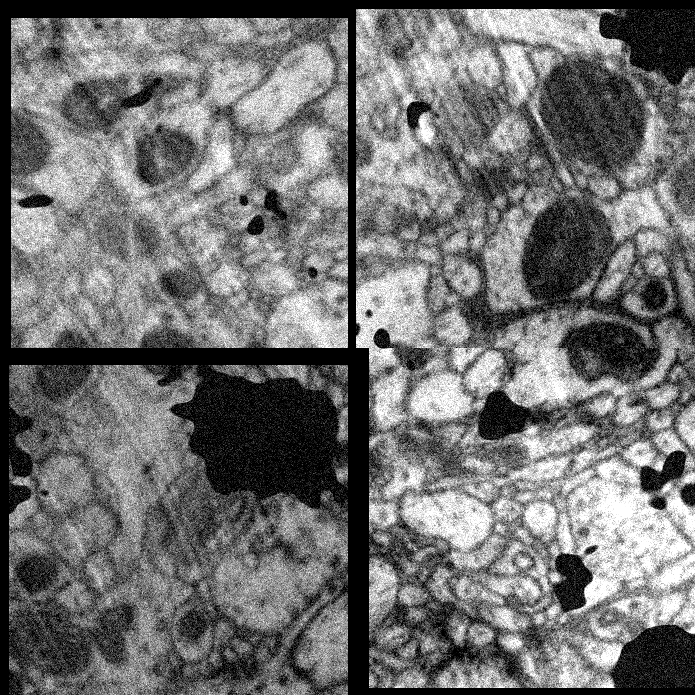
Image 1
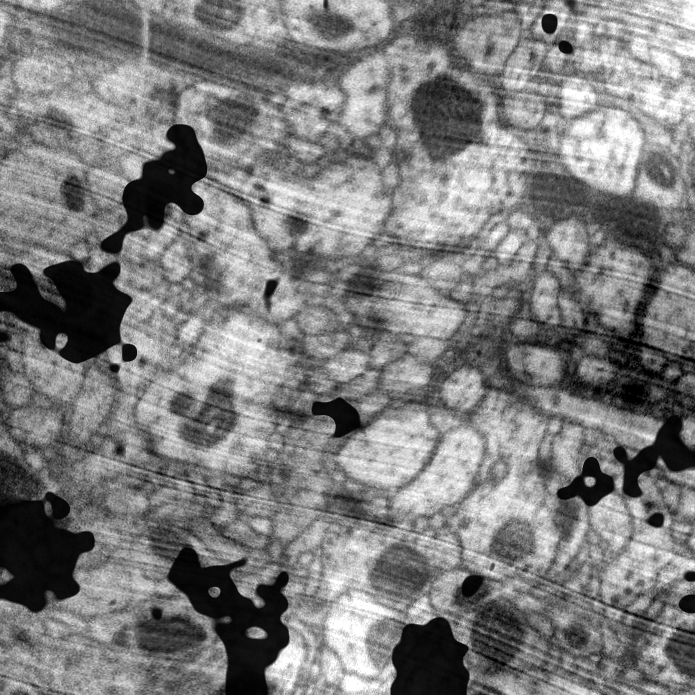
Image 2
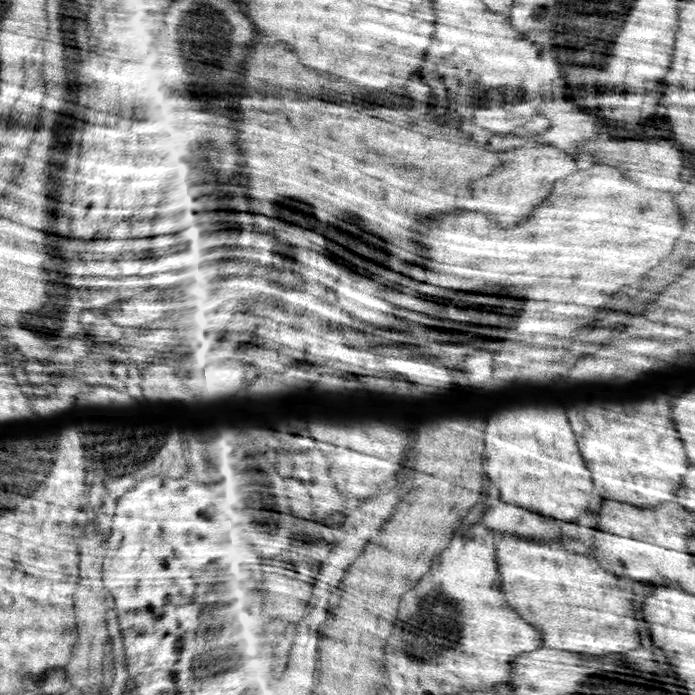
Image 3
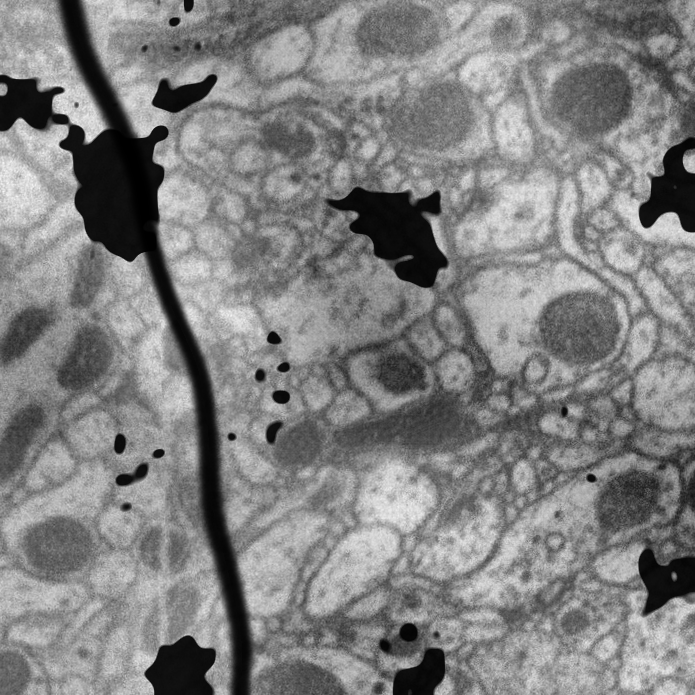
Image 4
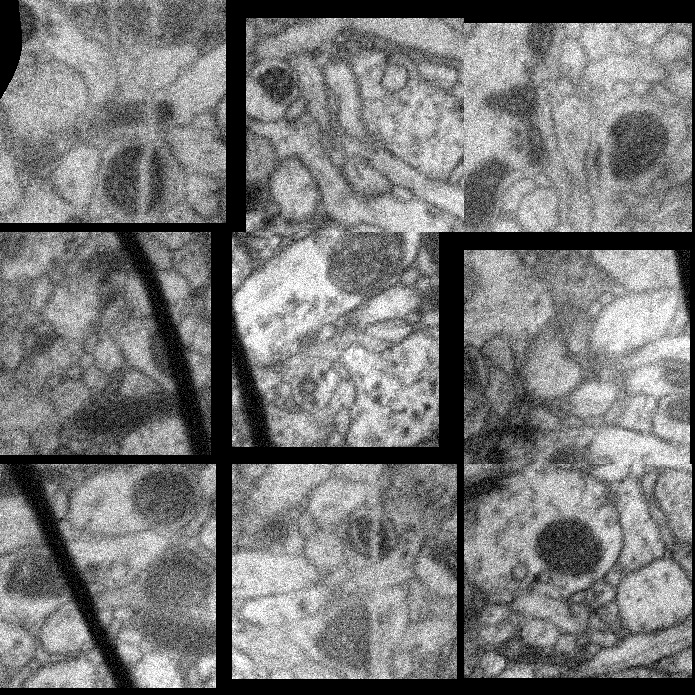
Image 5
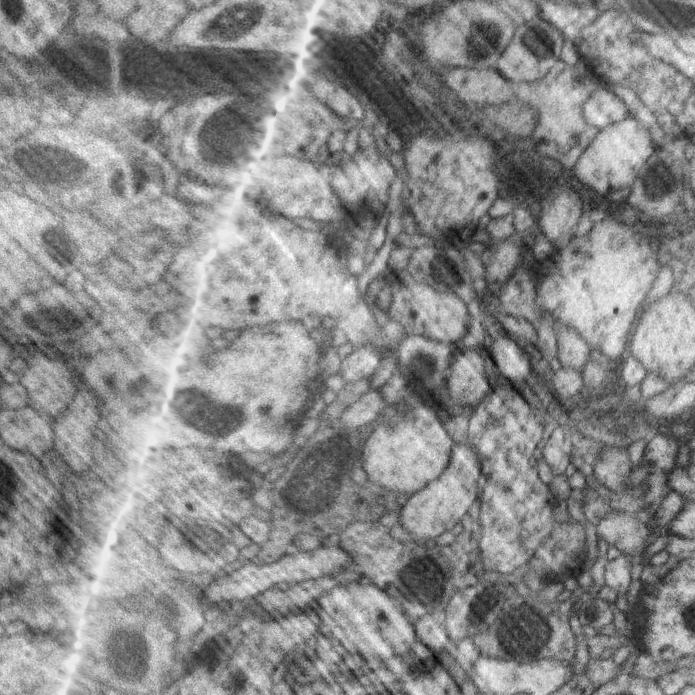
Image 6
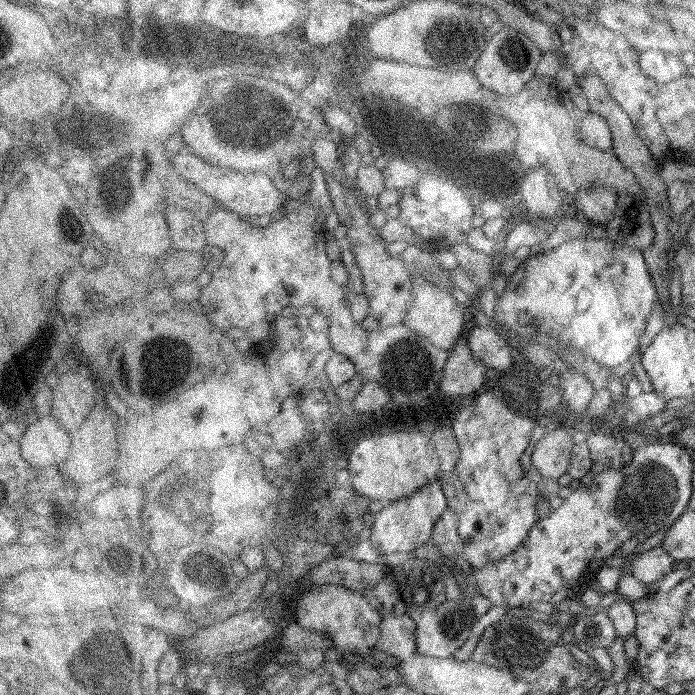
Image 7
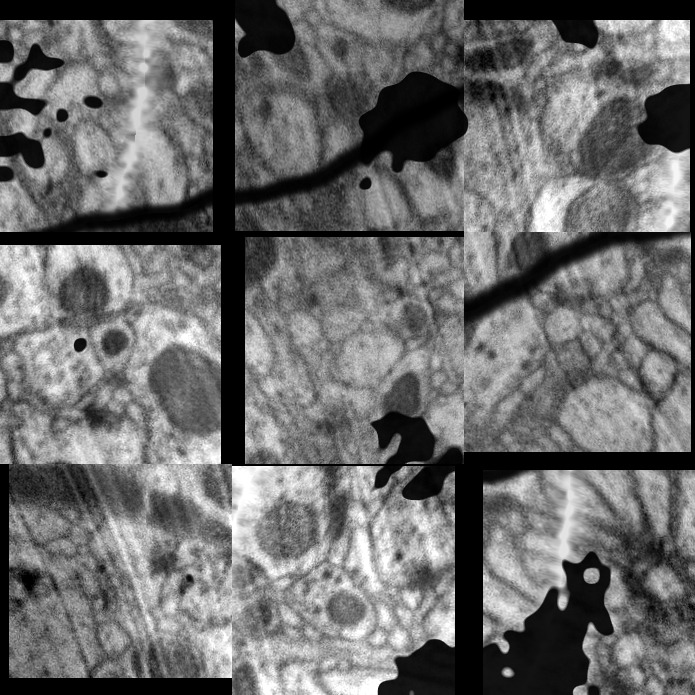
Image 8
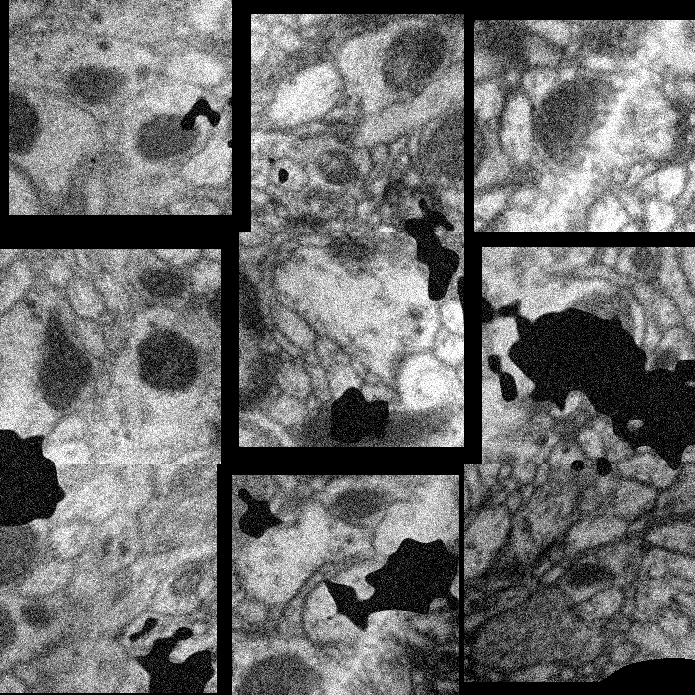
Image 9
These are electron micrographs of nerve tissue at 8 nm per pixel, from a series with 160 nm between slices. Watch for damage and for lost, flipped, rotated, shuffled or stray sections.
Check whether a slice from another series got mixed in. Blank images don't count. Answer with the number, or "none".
3

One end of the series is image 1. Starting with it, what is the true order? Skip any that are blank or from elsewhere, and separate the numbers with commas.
1, 9, 4, 5, 7, 6, 2, 8

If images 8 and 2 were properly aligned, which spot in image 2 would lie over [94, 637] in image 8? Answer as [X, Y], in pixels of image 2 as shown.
[93, 174]

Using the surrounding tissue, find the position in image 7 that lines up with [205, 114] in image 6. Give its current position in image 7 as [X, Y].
[207, 90]

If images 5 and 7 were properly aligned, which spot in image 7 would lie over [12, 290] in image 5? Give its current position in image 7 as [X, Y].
[248, 305]

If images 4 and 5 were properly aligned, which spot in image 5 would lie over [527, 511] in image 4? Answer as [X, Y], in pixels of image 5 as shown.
[258, 268]

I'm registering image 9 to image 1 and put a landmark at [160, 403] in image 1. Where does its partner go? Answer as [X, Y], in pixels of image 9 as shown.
[162, 409]

